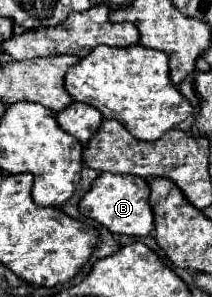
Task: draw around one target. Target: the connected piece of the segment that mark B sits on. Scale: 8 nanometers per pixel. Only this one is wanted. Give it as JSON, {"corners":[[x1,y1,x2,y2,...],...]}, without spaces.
{"corners":[[100,173,92,183,90,191,80,201,80,213,104,225,110,233,118,235,134,235,144,237,150,235,154,229,154,213,148,203,150,185,142,177,134,175,114,175,114,173]]}

